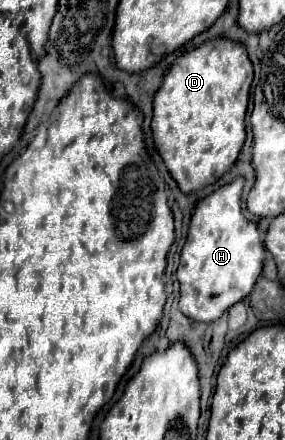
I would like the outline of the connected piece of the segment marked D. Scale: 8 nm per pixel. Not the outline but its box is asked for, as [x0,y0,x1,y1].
[152,38,252,194]

